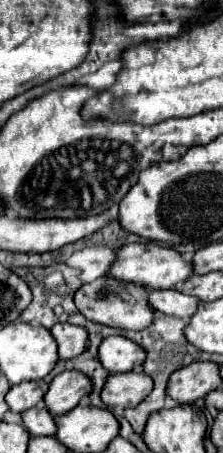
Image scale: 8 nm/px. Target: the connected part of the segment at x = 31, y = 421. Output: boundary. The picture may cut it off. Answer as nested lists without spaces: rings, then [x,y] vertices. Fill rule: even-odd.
[[[39,403],[27,411],[21,413],[21,419],[23,419],[23,425],[27,427],[29,435],[33,437],[41,437],[41,435],[53,435],[55,433],[55,421],[51,417],[51,413],[47,413],[45,405]]]

